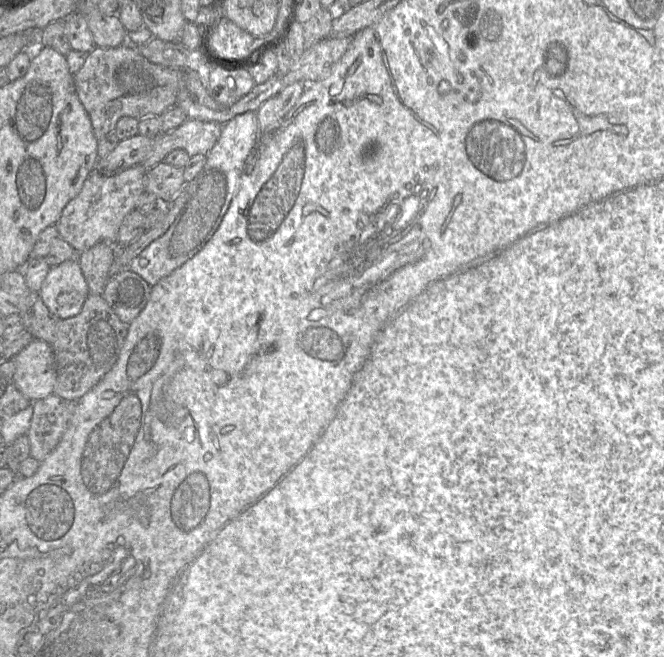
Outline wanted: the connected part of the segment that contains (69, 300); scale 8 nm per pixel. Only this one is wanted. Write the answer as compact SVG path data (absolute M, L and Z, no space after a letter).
M76 258L50 268L39 296L51 313L60 319L76 316L89 295L89 289Z

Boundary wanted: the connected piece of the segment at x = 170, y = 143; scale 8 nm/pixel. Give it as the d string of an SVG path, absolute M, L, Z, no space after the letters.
M187 119L171 132L158 134L154 138L151 152L141 164L149 170L175 149L185 150L190 157L206 155L217 143L222 125L213 121Z

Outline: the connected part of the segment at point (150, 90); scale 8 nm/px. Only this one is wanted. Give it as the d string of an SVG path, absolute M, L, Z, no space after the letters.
M124 43L115 48L95 47L88 53L82 68L73 76L77 96L90 117L94 135L99 141L109 132L115 132L116 124L122 117L129 116L140 121L149 116L160 116L176 106L181 75L181 69L154 64L143 57L135 46Z

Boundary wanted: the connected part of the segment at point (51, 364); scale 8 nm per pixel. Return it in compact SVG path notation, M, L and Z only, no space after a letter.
M34 339L13 358L14 382L17 389L31 402L54 394L56 369L51 346Z

